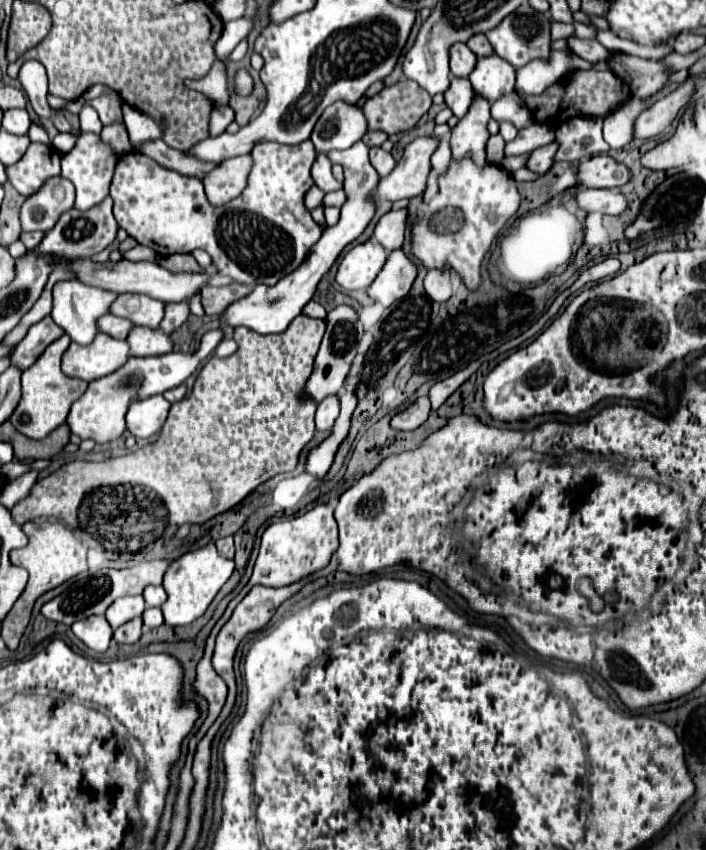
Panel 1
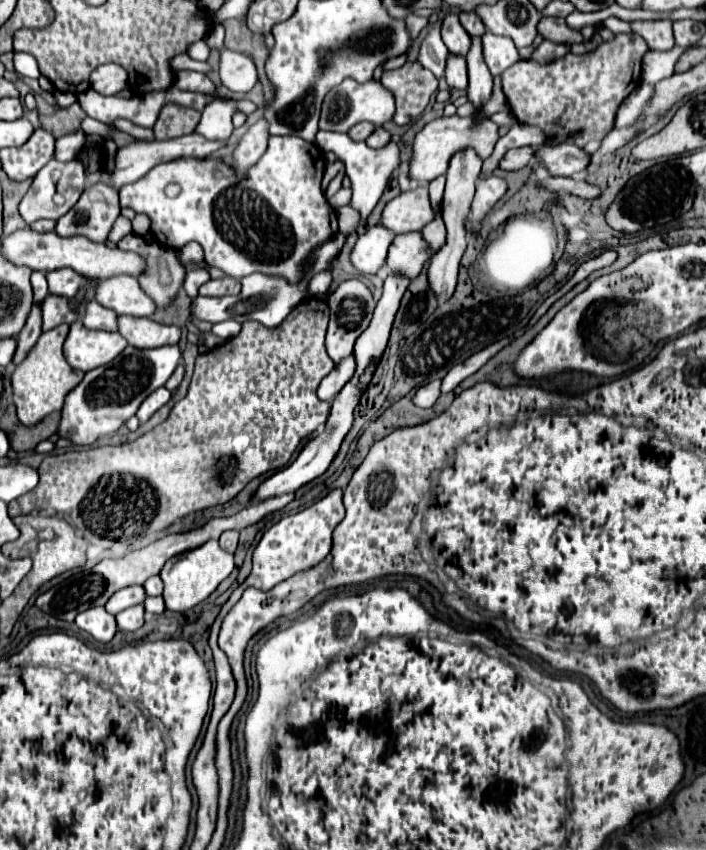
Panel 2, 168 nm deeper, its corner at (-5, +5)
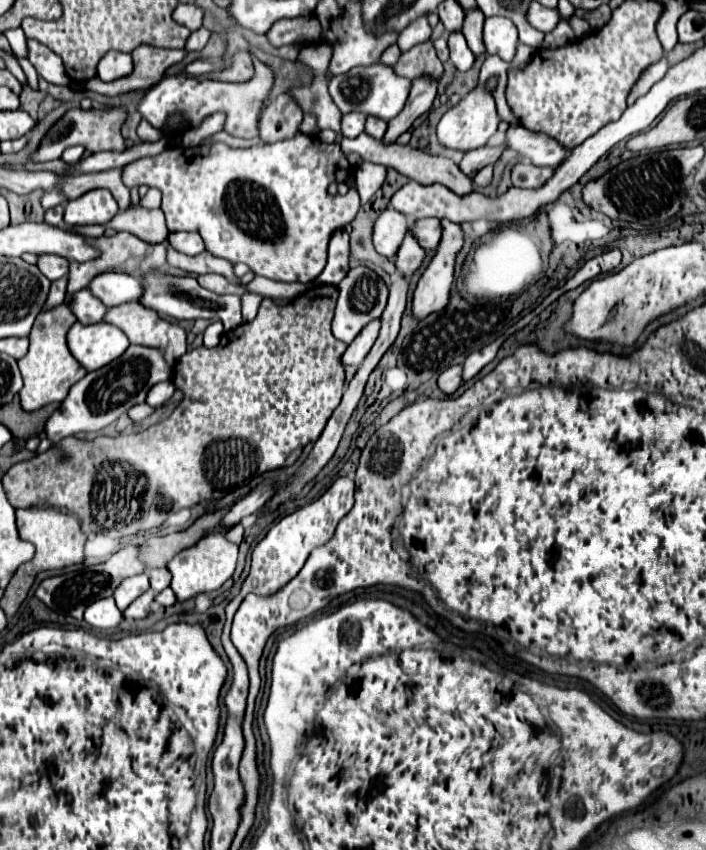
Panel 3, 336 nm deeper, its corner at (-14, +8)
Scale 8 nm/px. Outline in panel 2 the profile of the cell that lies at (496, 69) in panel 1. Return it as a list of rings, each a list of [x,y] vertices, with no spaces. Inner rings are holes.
[[[491,32],[483,36],[483,56],[493,76],[501,76],[509,66],[521,60],[511,38],[499,38],[493,36]]]

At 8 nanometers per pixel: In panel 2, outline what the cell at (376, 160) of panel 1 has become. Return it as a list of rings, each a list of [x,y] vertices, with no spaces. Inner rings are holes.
[[[379,128],[375,134],[371,134],[371,138],[365,142],[369,148],[385,148],[391,142],[391,134],[383,128]]]

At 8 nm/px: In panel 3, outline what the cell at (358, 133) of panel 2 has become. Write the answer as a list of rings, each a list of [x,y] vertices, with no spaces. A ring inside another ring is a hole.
[[[356,111],[342,115],[342,121],[340,121],[342,135],[344,137],[356,137],[356,135],[360,135],[364,131],[364,119],[366,119],[366,115],[360,115]]]

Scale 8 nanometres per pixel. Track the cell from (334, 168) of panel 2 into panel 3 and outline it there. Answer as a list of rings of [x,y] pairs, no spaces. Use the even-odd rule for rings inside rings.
[[[362,133],[354,139],[342,139],[342,151],[344,153],[358,153],[364,161],[372,161],[372,163],[380,163],[384,167],[392,167],[396,169],[398,173],[406,175],[408,179],[412,181],[418,181],[422,185],[430,185],[430,183],[442,183],[446,185],[450,191],[454,191],[456,195],[468,195],[474,191],[474,185],[472,185],[472,179],[466,177],[458,165],[448,159],[448,157],[440,157],[440,155],[430,155],[430,153],[424,153],[420,149],[414,149],[410,145],[400,145],[400,143],[384,143],[382,139],[374,139],[370,137],[368,133]]]

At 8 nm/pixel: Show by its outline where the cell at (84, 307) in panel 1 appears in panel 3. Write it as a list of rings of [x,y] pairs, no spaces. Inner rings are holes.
[[[38,255],[38,269],[50,279],[50,281],[56,281],[60,279],[62,275],[68,275],[68,261],[58,257],[58,255]]]

